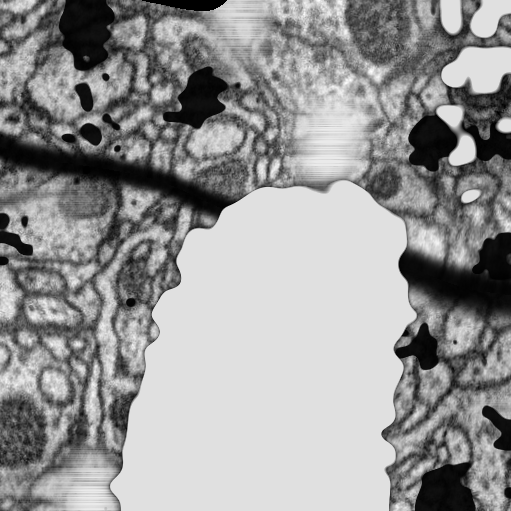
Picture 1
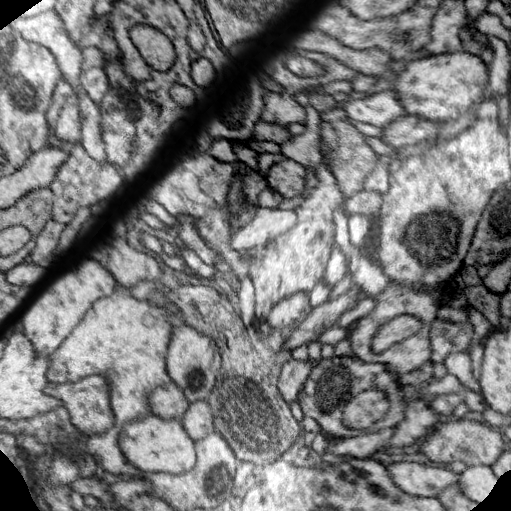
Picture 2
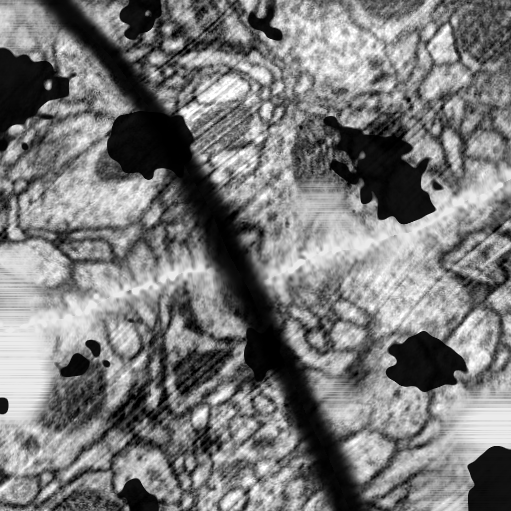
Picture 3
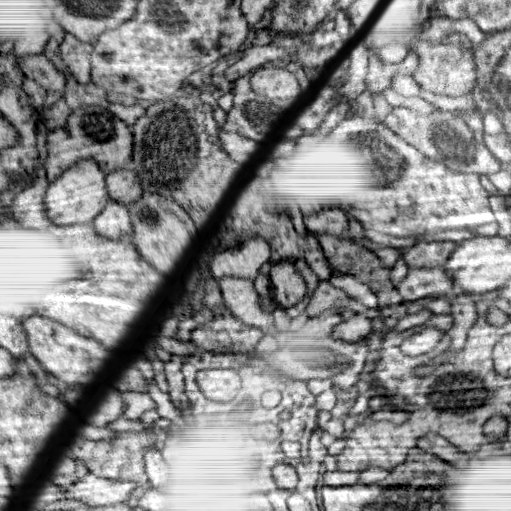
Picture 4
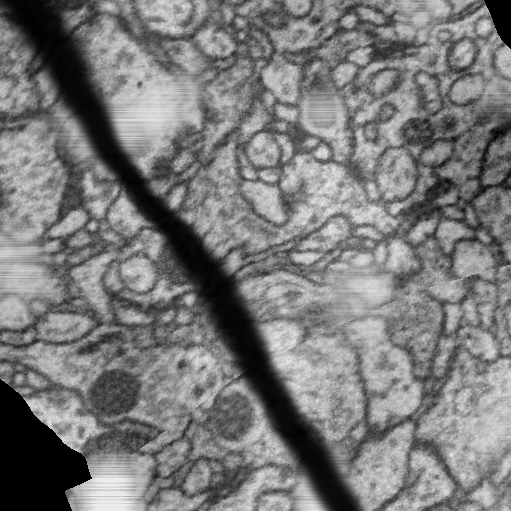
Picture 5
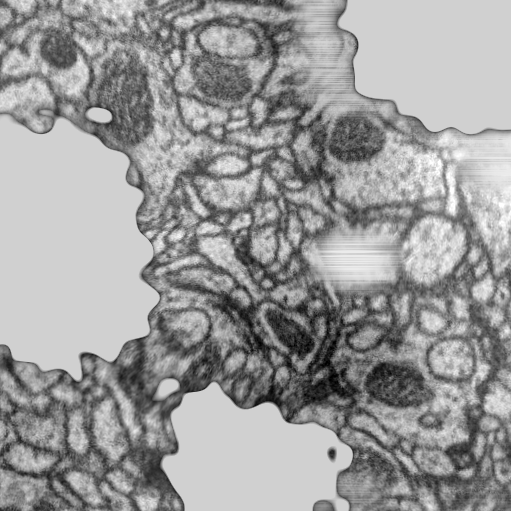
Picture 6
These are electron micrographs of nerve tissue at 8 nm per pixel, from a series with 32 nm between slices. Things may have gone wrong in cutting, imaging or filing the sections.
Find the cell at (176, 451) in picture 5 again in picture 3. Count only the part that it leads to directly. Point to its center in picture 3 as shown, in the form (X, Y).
(403, 53)

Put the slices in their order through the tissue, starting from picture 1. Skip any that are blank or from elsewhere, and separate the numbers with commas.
1, 3, 6, 4, 2, 5

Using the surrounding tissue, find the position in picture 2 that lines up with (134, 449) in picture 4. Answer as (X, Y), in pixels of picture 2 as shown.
(96, 180)

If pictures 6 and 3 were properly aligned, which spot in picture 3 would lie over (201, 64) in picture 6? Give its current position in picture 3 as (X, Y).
(243, 110)

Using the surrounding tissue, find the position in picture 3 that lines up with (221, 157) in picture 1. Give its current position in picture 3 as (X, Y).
(225, 104)

